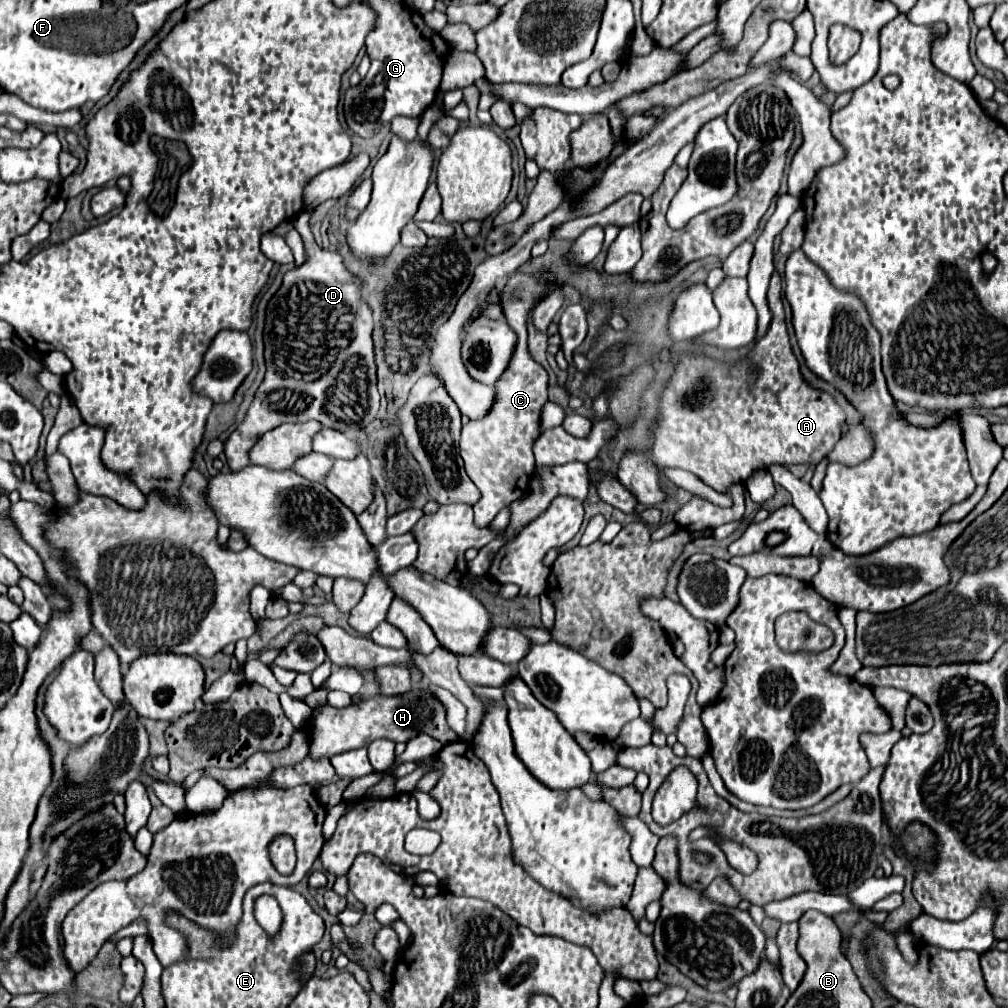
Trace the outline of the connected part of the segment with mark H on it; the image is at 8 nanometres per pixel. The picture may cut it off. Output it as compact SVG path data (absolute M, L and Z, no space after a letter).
M411 688L403 696L383 696L377 694L361 704L347 708L319 706L311 716L313 744L309 756L313 758L331 758L335 754L355 750L359 746L369 746L375 738L389 738L393 742L409 742L419 734L427 734L441 744L451 744L457 740L457 734L449 728L445 720L445 706L433 696L429 688Z

